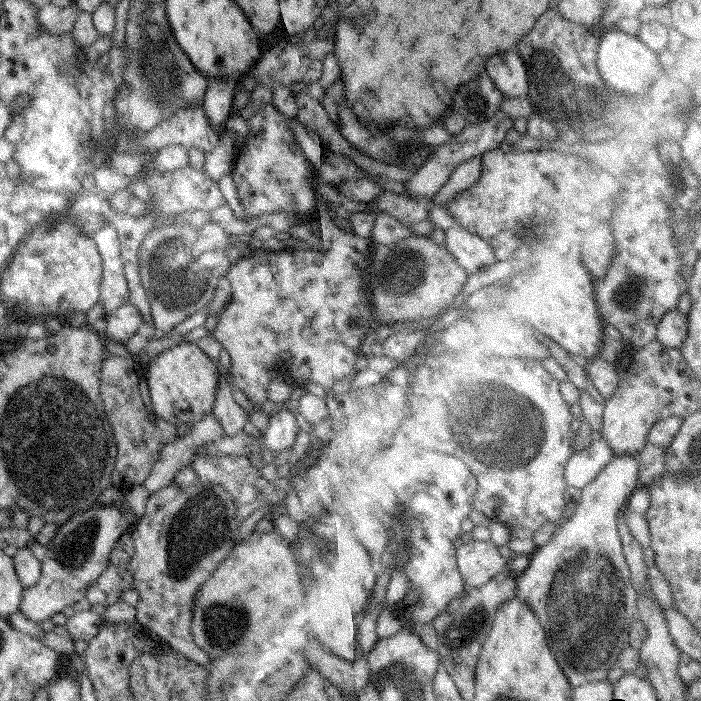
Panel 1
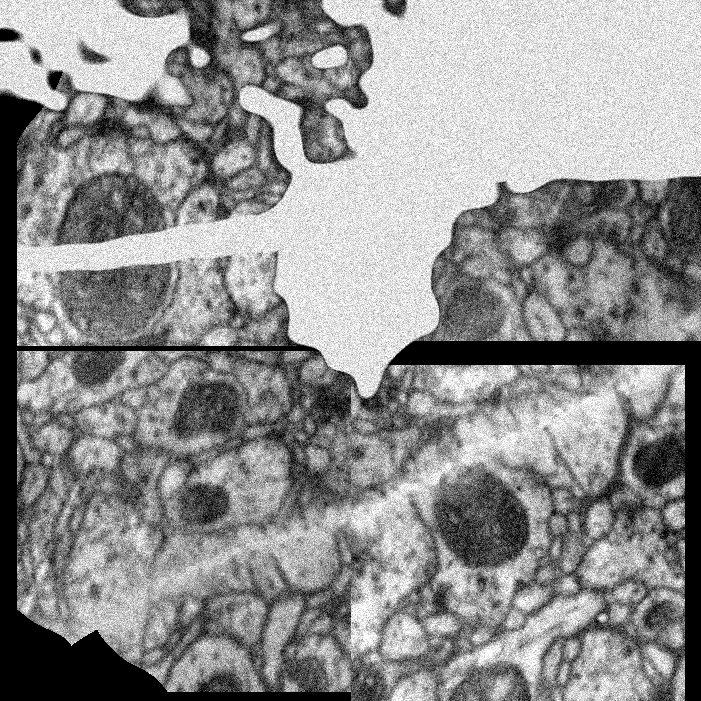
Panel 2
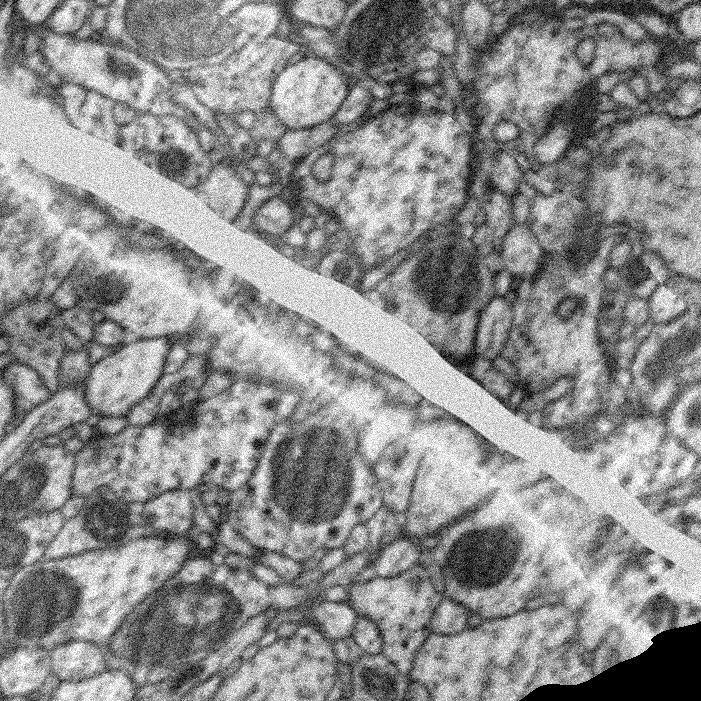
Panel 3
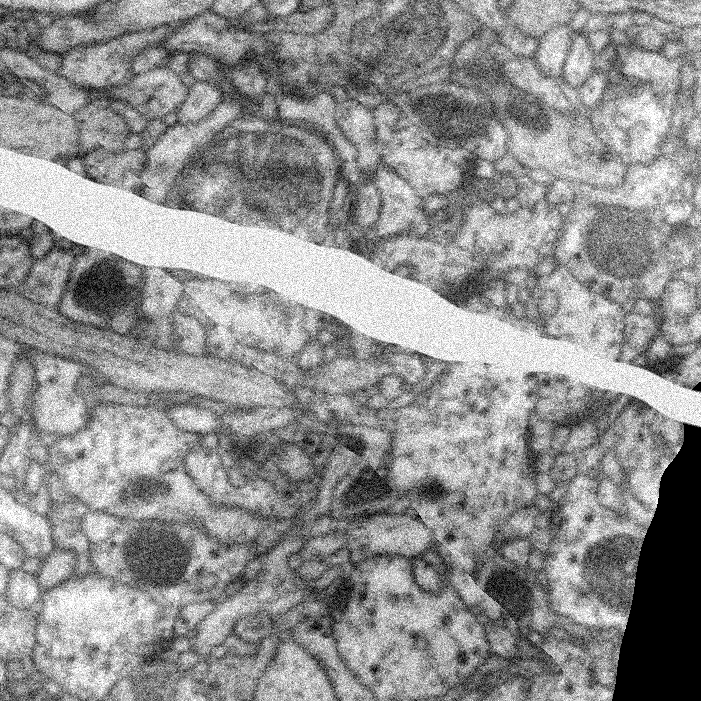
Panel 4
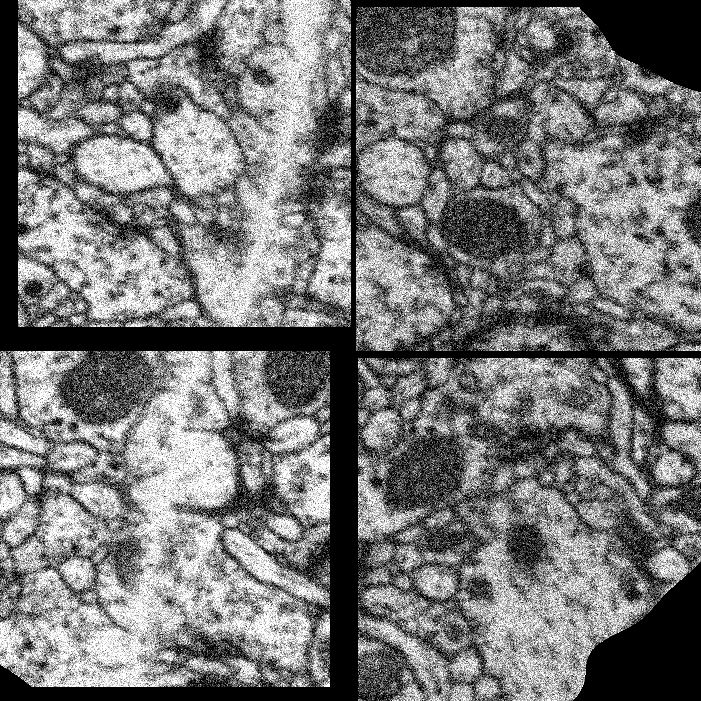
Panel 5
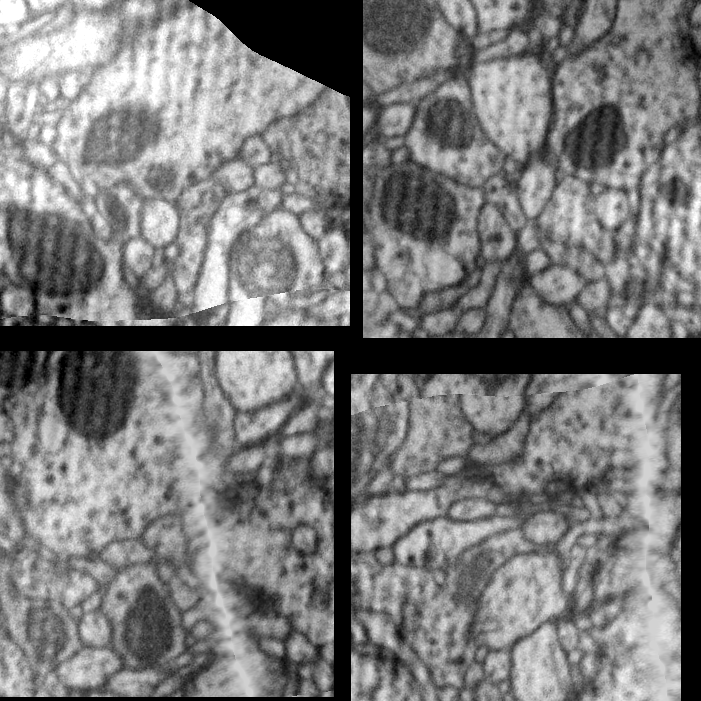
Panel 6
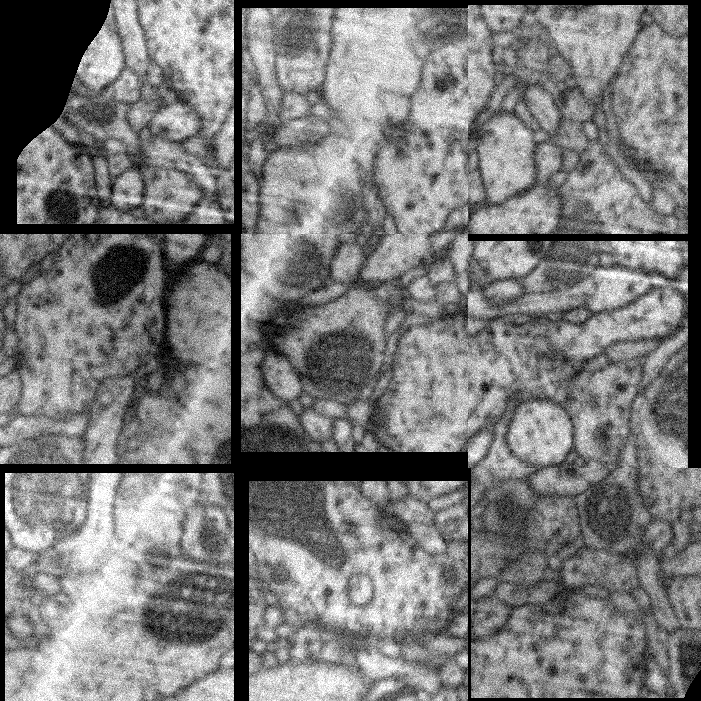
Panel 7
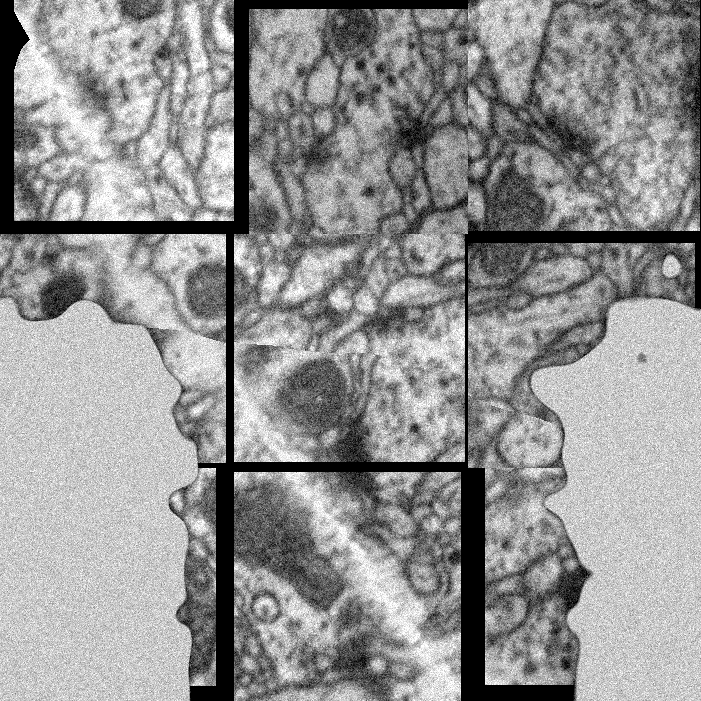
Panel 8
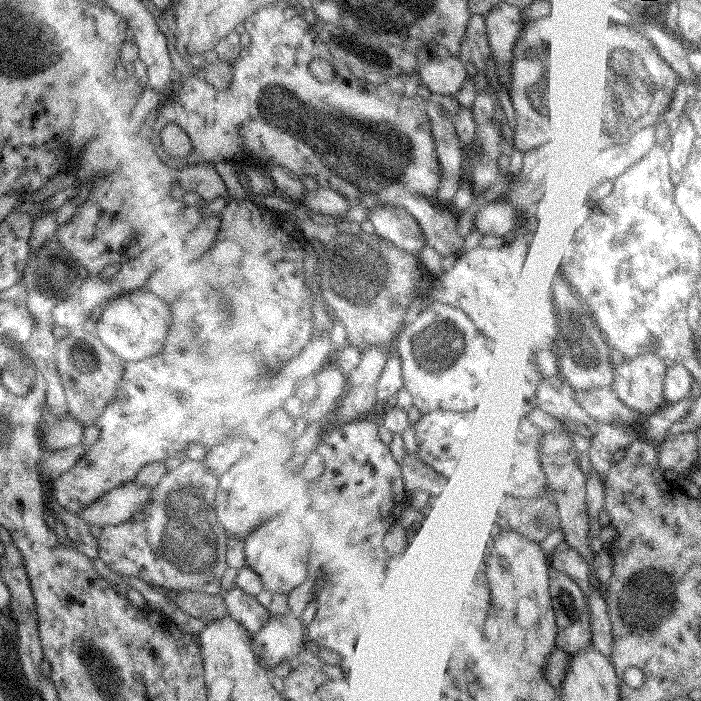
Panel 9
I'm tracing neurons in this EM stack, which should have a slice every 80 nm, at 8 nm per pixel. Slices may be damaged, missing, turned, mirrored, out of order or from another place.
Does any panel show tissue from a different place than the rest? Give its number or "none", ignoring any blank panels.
4

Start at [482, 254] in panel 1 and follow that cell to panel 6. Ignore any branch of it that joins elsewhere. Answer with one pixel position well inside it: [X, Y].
[457, 6]

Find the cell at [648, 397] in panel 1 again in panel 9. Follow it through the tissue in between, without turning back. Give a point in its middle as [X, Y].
[639, 383]

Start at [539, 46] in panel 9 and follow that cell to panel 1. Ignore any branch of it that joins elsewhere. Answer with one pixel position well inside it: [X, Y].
[627, 64]

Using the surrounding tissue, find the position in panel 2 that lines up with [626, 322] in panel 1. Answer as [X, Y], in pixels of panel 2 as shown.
[644, 487]

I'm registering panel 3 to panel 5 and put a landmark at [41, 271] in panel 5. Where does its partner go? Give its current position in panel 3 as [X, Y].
[169, 495]

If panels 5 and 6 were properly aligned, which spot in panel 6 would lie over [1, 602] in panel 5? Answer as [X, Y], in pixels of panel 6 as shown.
[657, 273]

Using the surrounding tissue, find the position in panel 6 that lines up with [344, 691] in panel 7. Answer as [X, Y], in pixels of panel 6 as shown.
[311, 435]

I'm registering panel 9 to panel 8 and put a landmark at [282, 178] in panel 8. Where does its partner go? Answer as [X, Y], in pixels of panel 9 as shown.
[431, 477]

